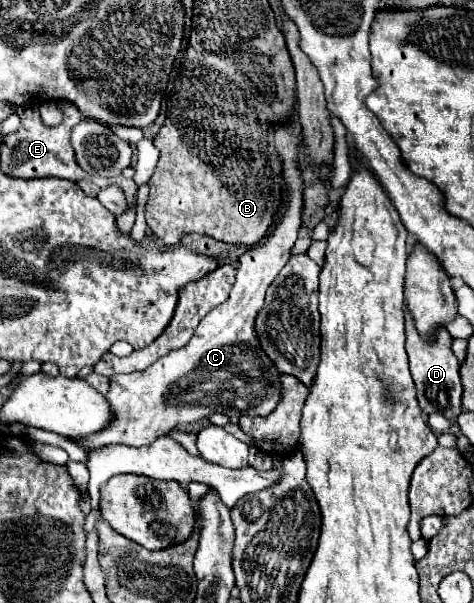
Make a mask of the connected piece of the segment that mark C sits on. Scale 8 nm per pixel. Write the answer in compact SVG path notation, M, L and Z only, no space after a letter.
M295 119L287 125L277 127L275 147L279 151L279 157L283 159L283 177L289 187L289 209L265 241L241 255L237 281L231 289L229 299L201 319L193 339L185 347L161 357L145 371L113 377L111 391L105 397L113 405L117 421L113 421L111 429L107 429L105 433L89 437L89 441L75 441L77 445L85 447L123 443L129 447L147 447L159 437L169 435L179 425L207 421L213 413L223 413L227 417L269 415L281 403L279 373L275 369L265 371L267 357L255 331L255 319L263 307L267 287L289 261L289 251L297 241L297 233L301 229L303 181L297 167L299 131L301 125Z

